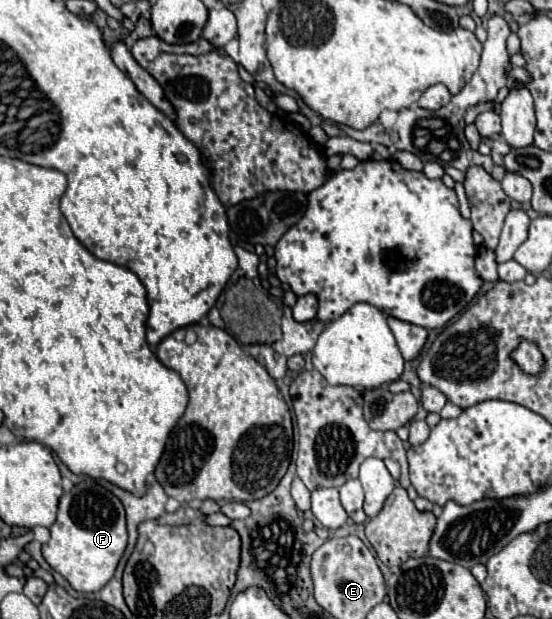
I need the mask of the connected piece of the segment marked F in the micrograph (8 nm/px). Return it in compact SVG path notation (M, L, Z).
M81 480L73 486L73 490L63 492L59 500L59 512L55 524L51 526L51 538L43 544L43 558L75 590L97 592L115 574L125 546L125 510L119 498L105 490L105 486L97 480Z

